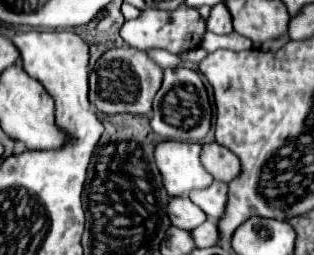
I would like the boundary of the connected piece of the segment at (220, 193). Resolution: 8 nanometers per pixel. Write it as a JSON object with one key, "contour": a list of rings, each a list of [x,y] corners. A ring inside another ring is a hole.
{"contour":[[[213,180],[211,188],[195,190],[189,198],[207,214],[207,218],[219,220],[227,204],[227,184],[223,184],[221,180]]]}

